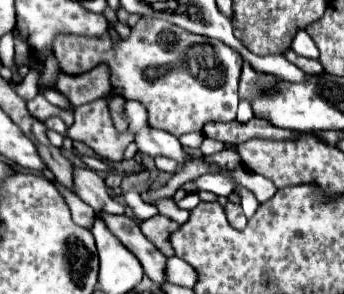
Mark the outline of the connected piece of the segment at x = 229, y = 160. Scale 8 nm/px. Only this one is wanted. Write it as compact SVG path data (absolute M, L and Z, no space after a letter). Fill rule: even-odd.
M223 148L221 152L209 156L207 160L213 160L217 164L221 164L221 168L229 168L229 170L235 170L235 168L241 168L241 160L239 160L239 152L235 152L235 148Z

